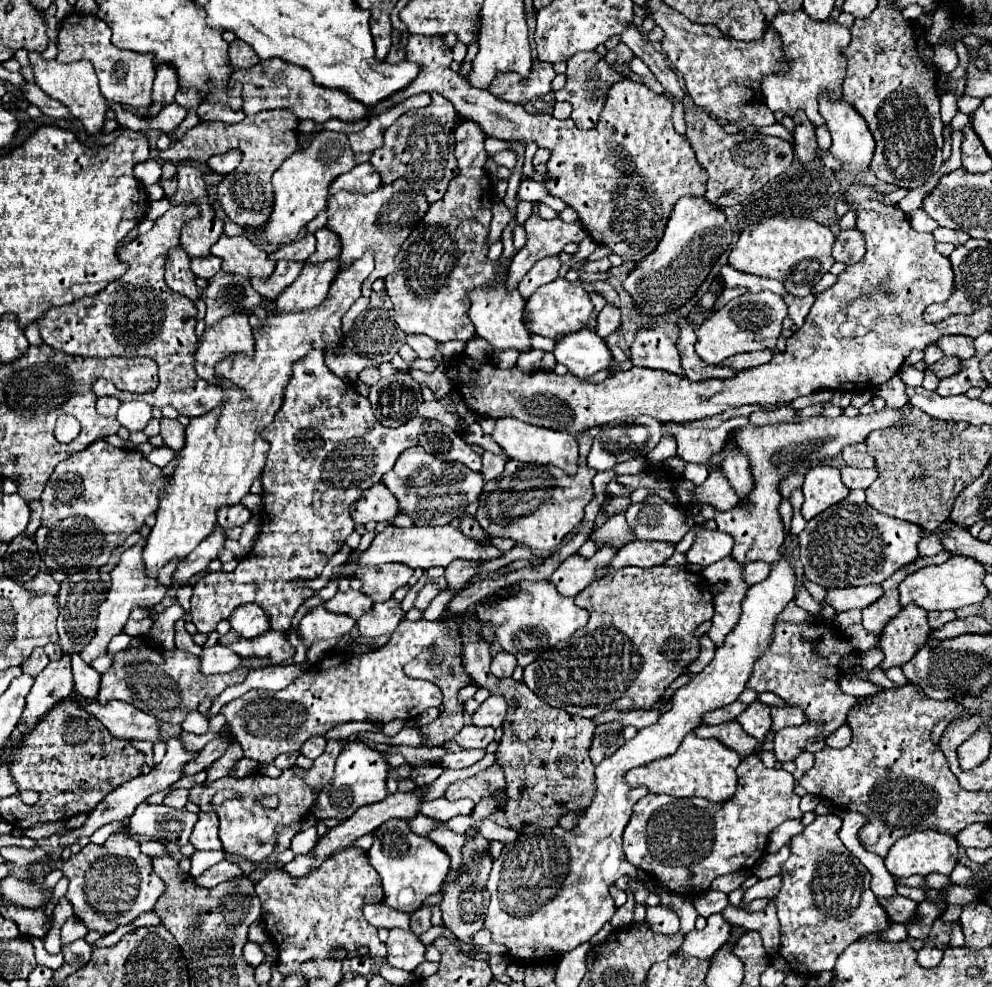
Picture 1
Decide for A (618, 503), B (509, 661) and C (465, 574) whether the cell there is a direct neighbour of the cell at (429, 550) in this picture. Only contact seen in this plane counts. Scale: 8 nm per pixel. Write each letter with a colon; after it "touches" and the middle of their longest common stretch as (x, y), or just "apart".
A: apart
B: apart
C: touches (463, 558)

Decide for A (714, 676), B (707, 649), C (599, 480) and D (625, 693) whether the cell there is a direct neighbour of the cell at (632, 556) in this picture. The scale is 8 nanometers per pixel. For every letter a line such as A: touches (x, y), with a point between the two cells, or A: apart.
A: apart
B: apart
C: apart
D: touches (636, 566)

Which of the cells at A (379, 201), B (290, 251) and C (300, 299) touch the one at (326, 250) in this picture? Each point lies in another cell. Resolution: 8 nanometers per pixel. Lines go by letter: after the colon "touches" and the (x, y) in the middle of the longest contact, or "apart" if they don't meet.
A: touches (336, 238)
B: touches (315, 248)
C: touches (321, 263)

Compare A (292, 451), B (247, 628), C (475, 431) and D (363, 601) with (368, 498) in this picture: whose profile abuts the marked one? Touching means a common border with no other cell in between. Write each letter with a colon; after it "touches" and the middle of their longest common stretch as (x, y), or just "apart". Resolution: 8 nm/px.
A: touches (359, 498)
B: apart
C: apart
D: apart

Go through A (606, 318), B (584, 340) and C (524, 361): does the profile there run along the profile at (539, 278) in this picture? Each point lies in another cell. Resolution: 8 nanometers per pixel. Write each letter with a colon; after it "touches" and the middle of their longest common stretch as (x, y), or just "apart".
A: apart
B: apart
C: apart

